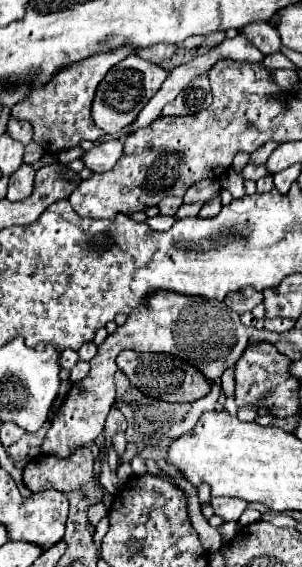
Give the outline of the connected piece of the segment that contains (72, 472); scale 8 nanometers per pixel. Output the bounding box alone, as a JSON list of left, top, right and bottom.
[26,448,100,504]

